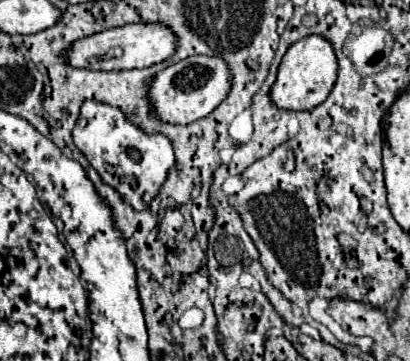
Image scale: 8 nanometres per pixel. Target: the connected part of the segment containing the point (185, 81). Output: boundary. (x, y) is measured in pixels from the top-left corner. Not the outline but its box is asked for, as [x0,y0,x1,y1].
[150,56,232,124]

